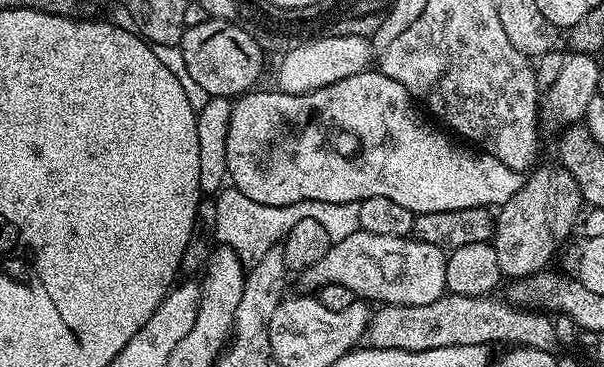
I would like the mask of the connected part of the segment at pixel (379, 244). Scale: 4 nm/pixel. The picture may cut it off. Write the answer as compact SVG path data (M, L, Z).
M355 229L331 244L320 260L301 271L300 278L311 288L344 284L359 299L383 305L423 306L435 303L447 291L447 257L438 245L416 241L412 236L383 236Z

